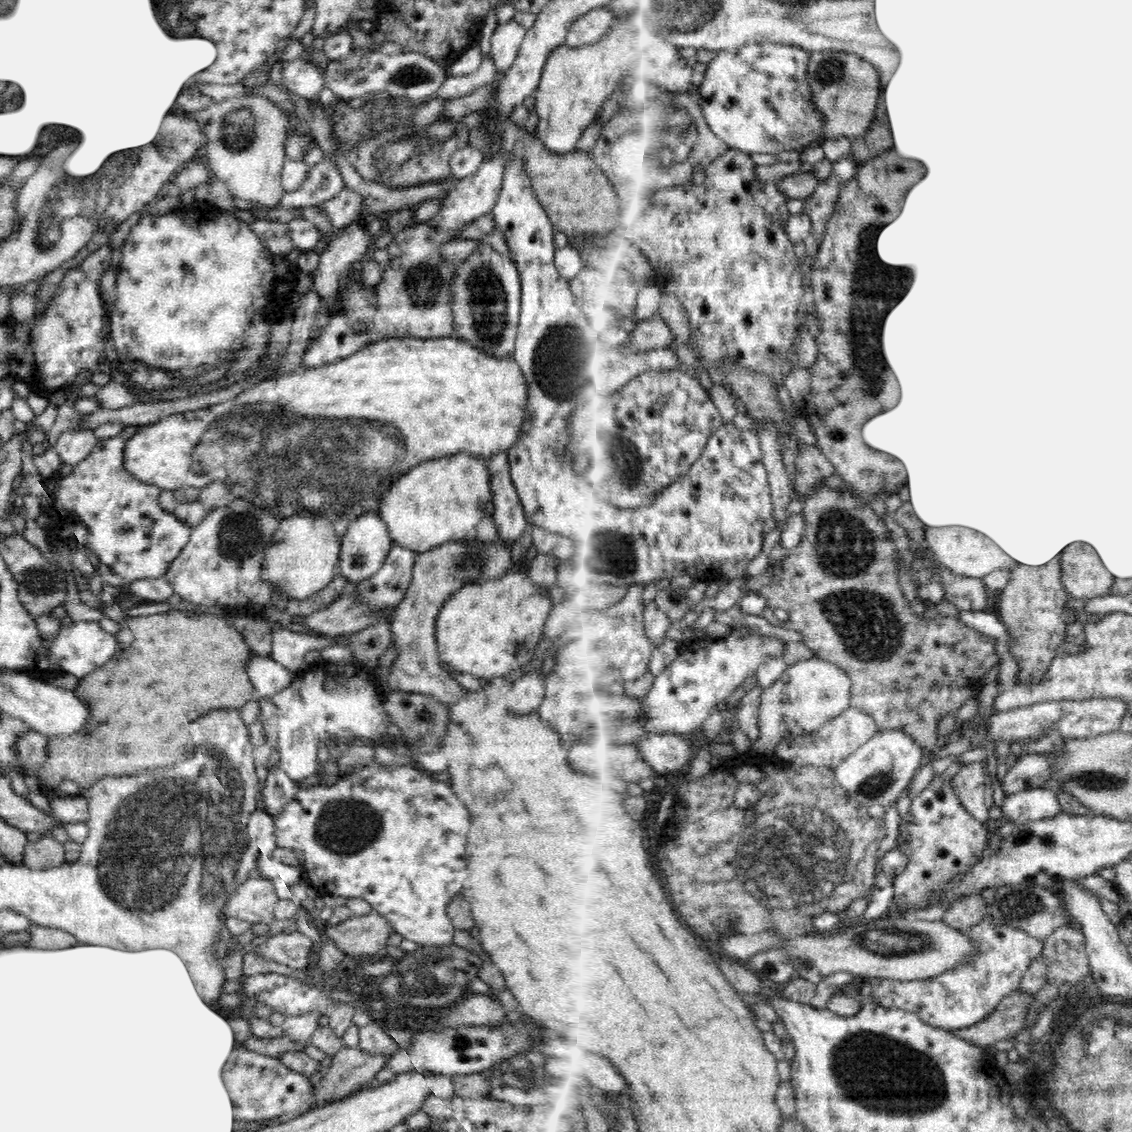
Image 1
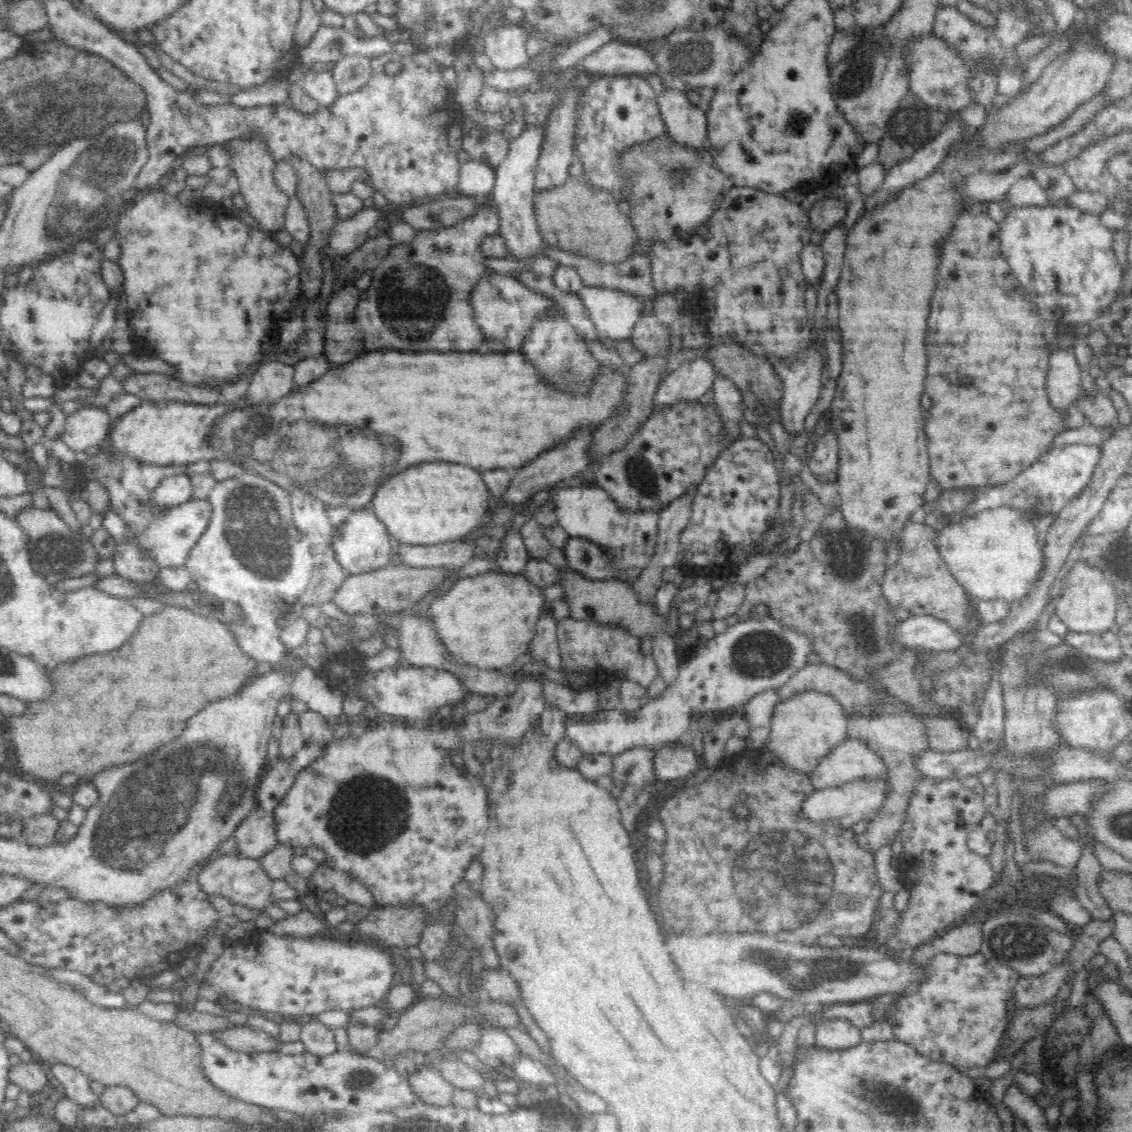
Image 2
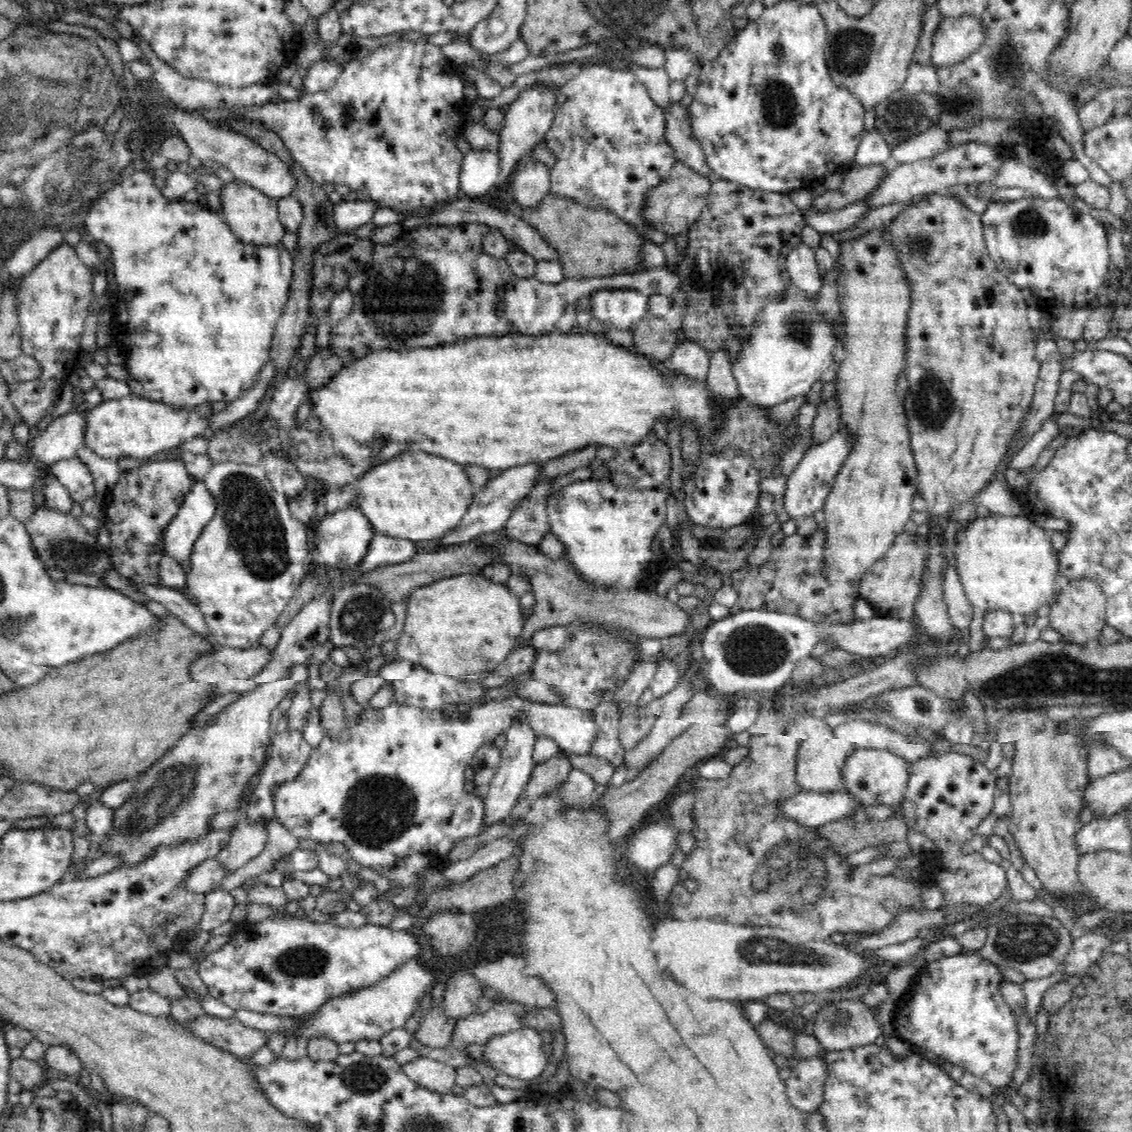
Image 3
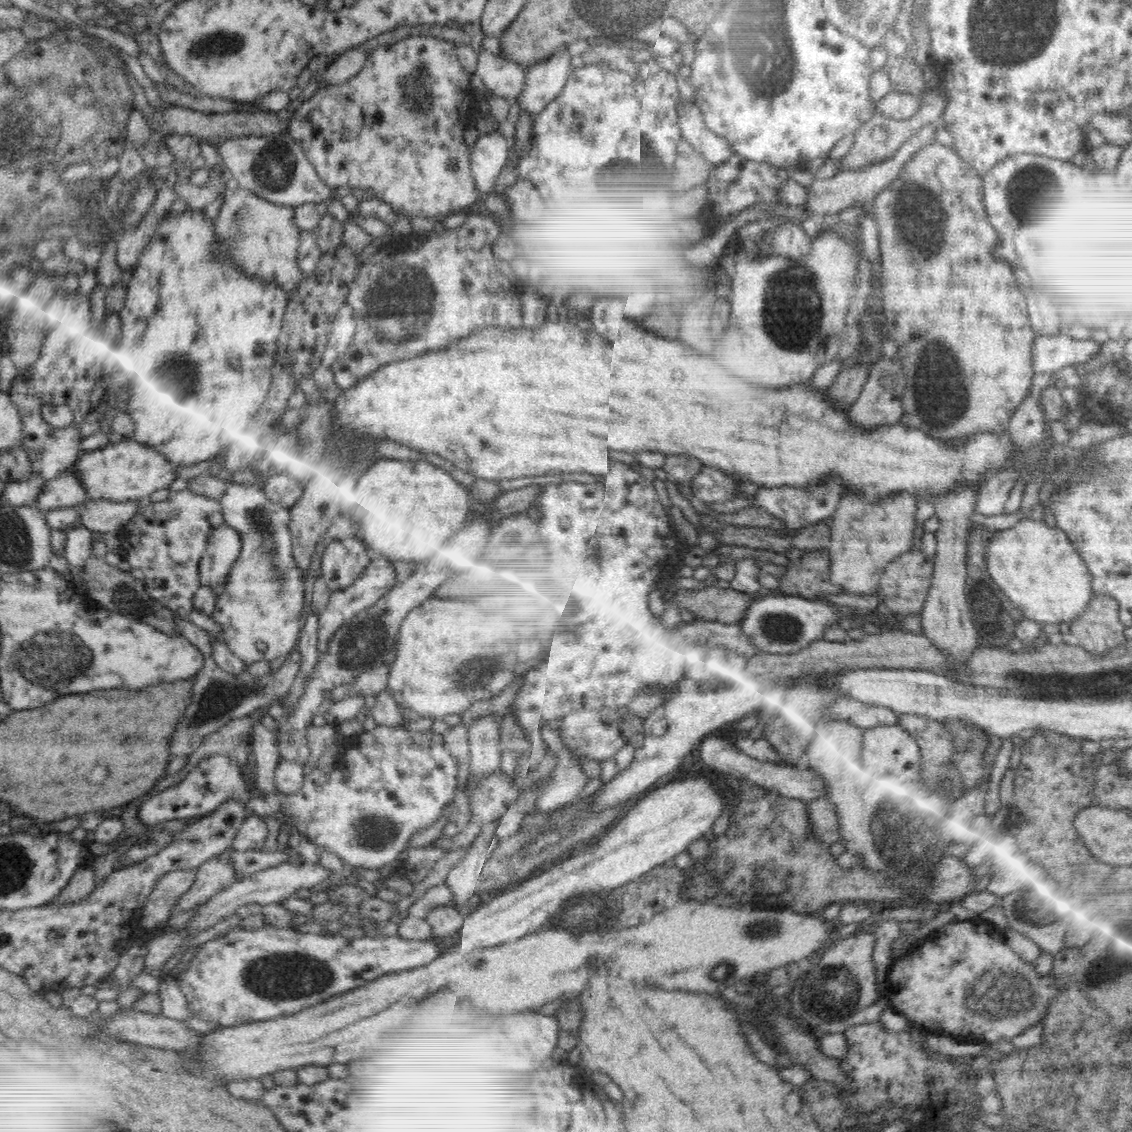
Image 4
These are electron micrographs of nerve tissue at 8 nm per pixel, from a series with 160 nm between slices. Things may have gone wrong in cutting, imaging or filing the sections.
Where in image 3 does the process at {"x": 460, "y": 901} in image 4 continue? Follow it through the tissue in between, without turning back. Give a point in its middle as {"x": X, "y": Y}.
{"x": 516, "y": 765}

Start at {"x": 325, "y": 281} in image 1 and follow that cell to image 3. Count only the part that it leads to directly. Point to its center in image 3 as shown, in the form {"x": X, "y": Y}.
{"x": 348, "y": 215}

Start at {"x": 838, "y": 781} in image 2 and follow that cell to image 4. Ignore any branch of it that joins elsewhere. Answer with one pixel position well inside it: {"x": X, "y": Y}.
{"x": 892, "y": 753}

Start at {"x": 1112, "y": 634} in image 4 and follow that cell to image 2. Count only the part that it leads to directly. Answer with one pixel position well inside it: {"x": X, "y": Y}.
{"x": 1087, "y": 604}

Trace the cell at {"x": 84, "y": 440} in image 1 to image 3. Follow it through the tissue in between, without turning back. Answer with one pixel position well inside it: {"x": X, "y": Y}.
{"x": 65, "y": 436}

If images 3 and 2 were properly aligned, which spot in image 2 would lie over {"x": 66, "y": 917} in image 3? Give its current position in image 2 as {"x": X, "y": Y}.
{"x": 57, "y": 916}

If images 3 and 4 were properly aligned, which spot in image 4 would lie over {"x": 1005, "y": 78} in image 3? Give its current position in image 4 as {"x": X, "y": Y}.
{"x": 1013, "y": 41}

